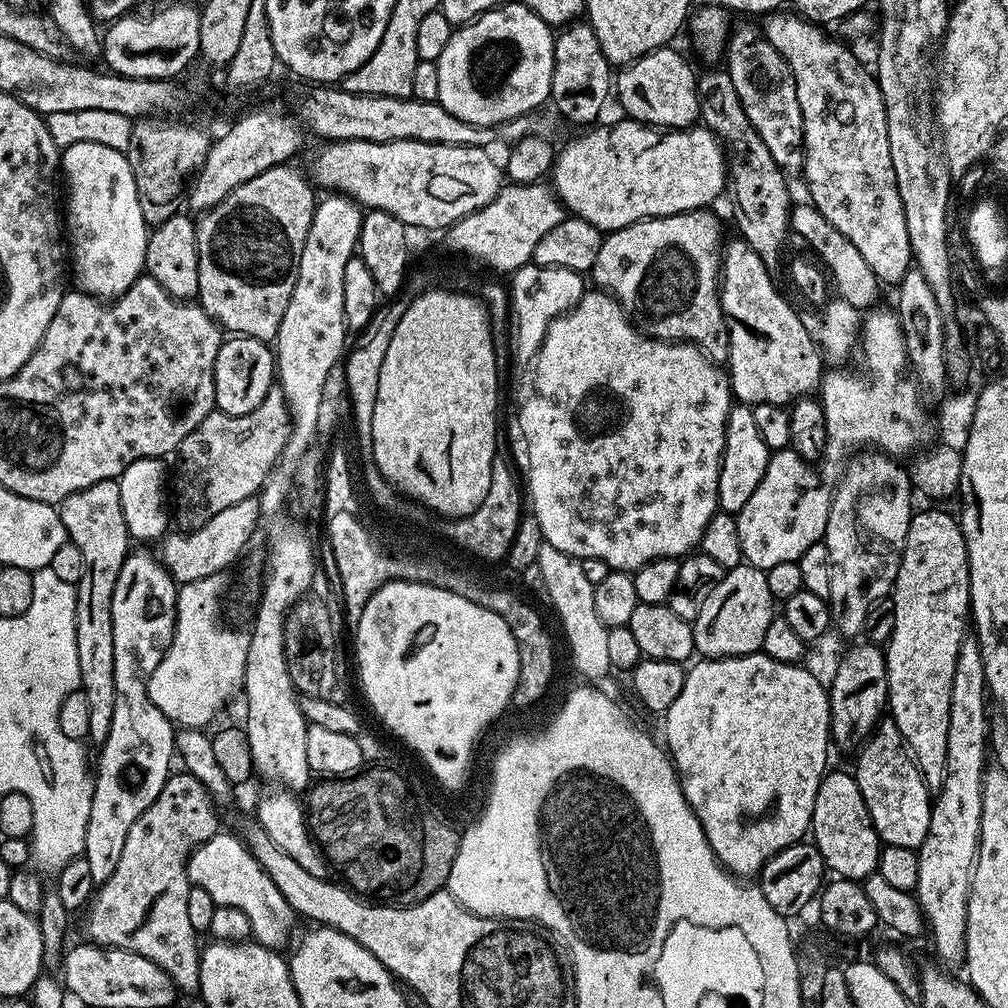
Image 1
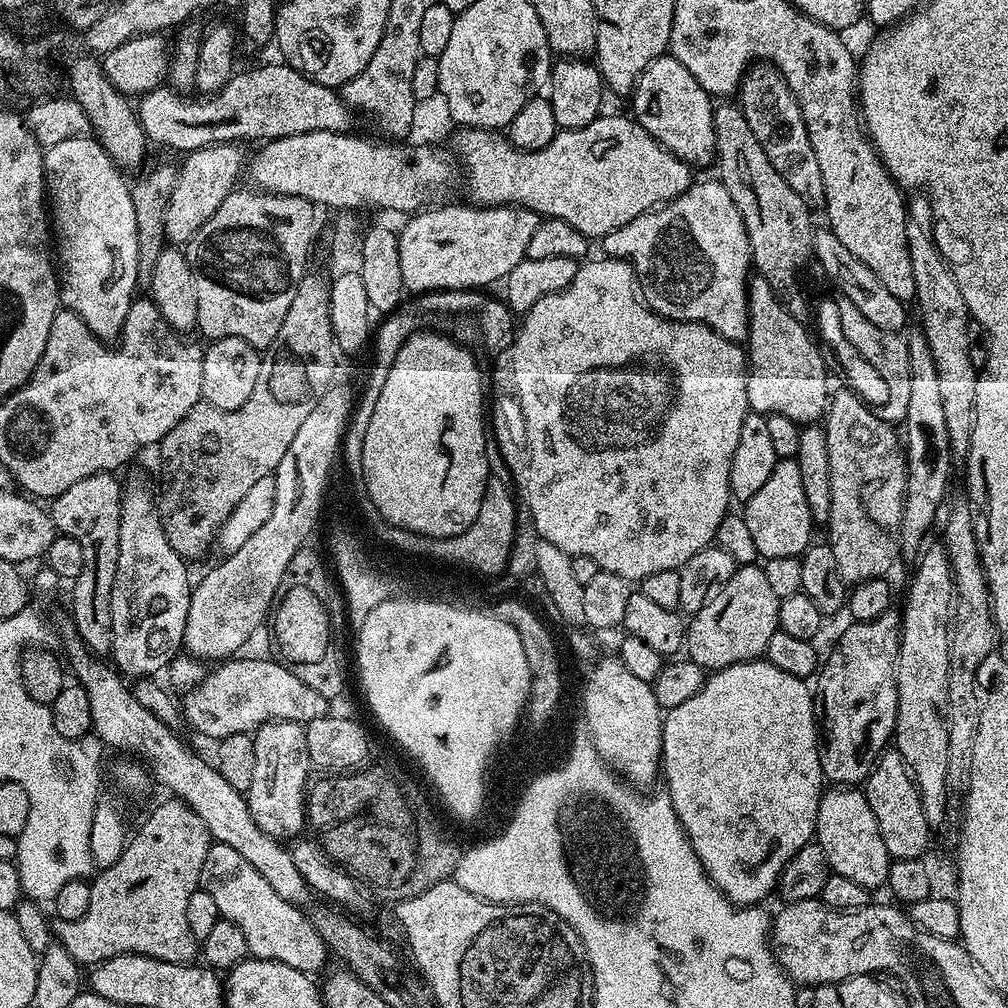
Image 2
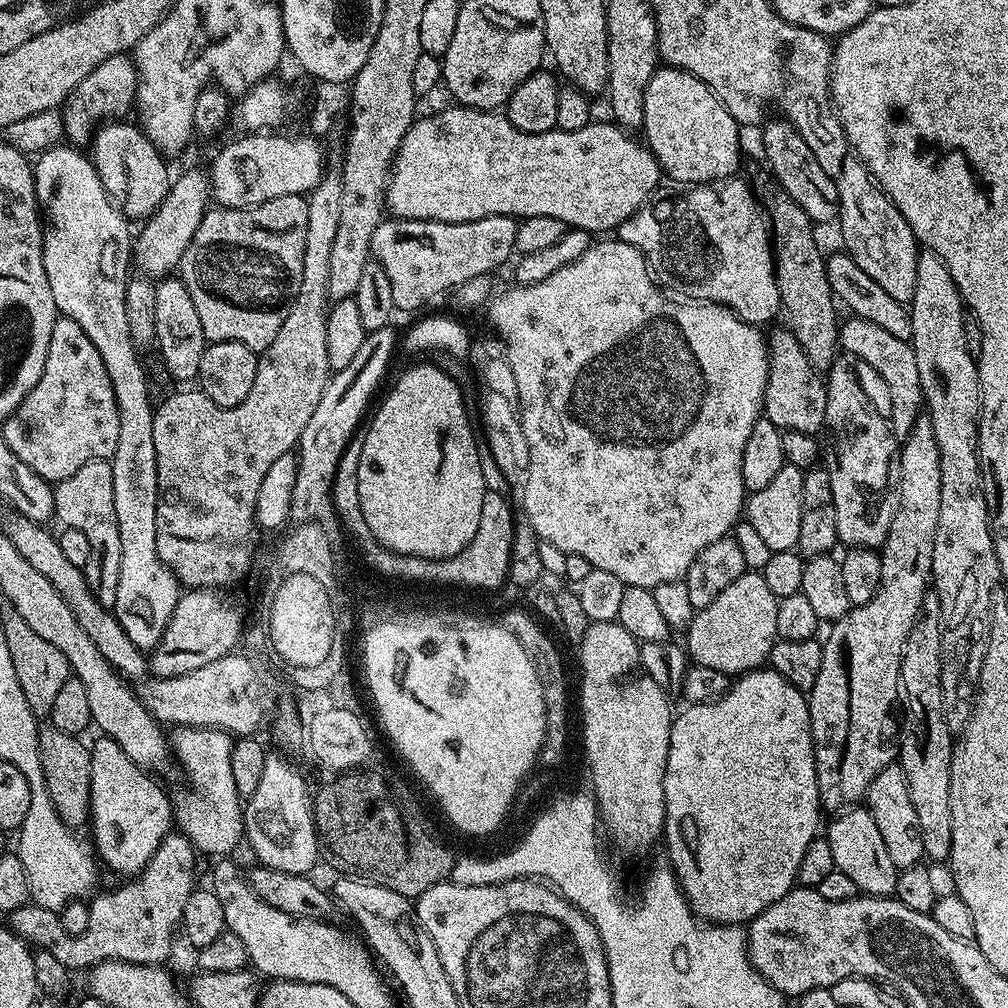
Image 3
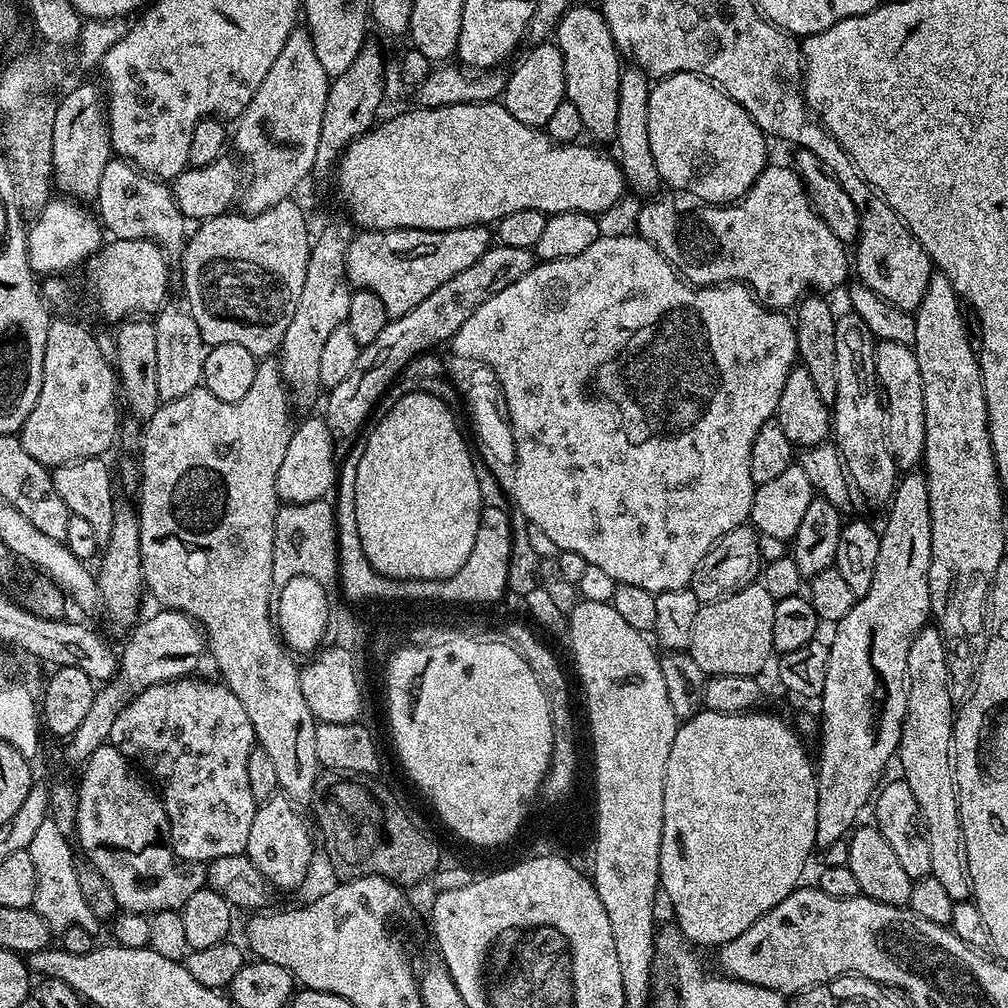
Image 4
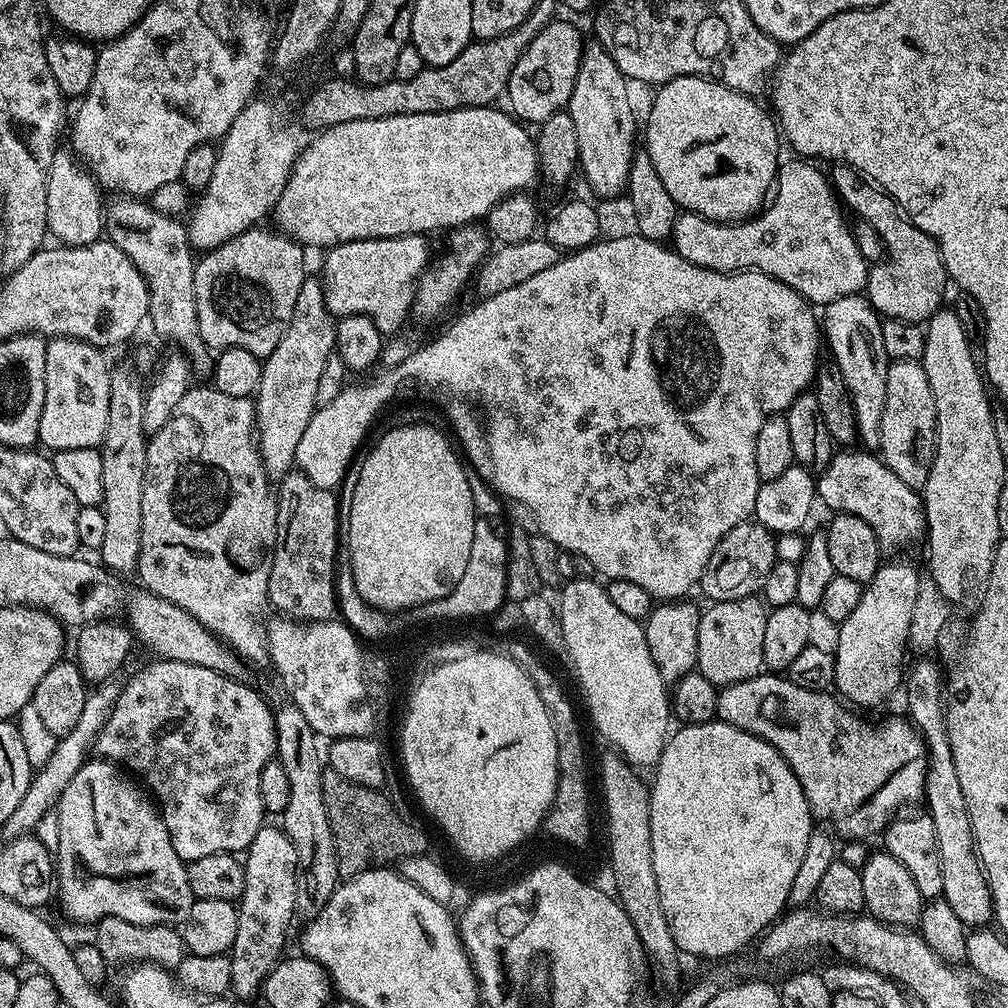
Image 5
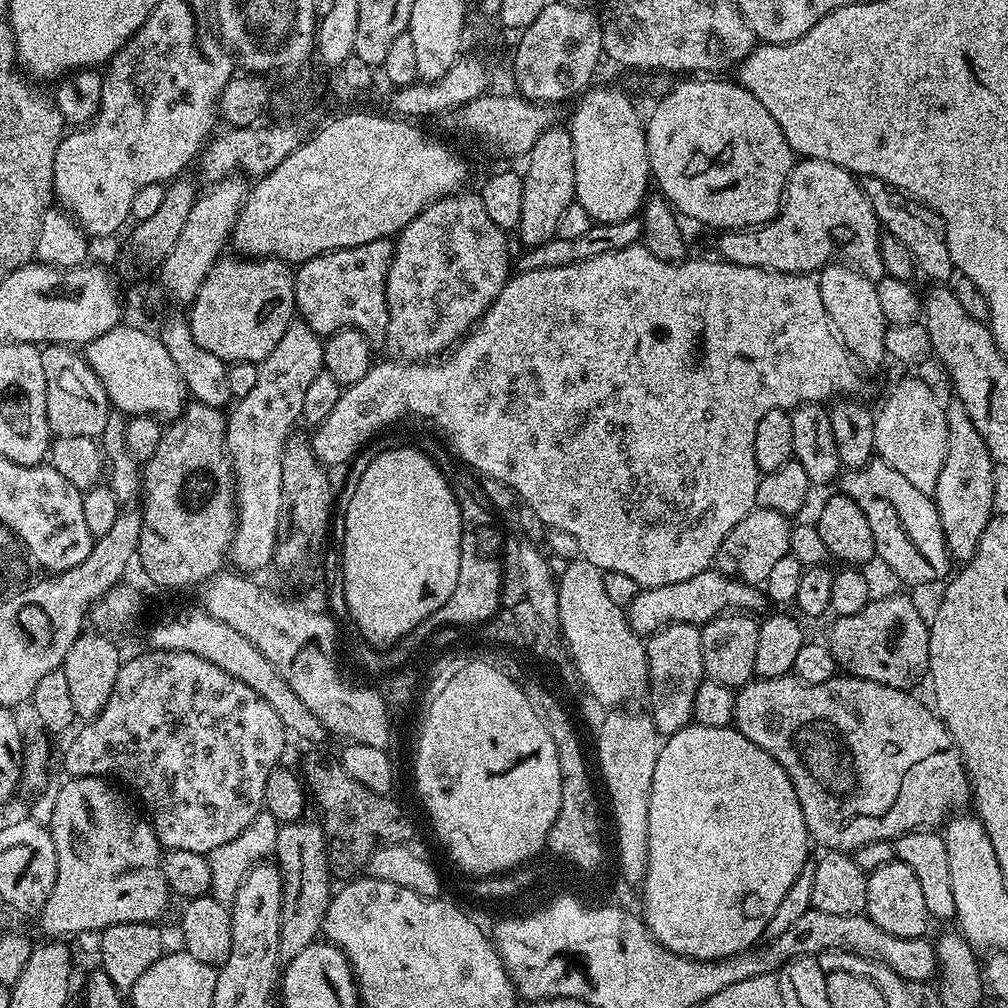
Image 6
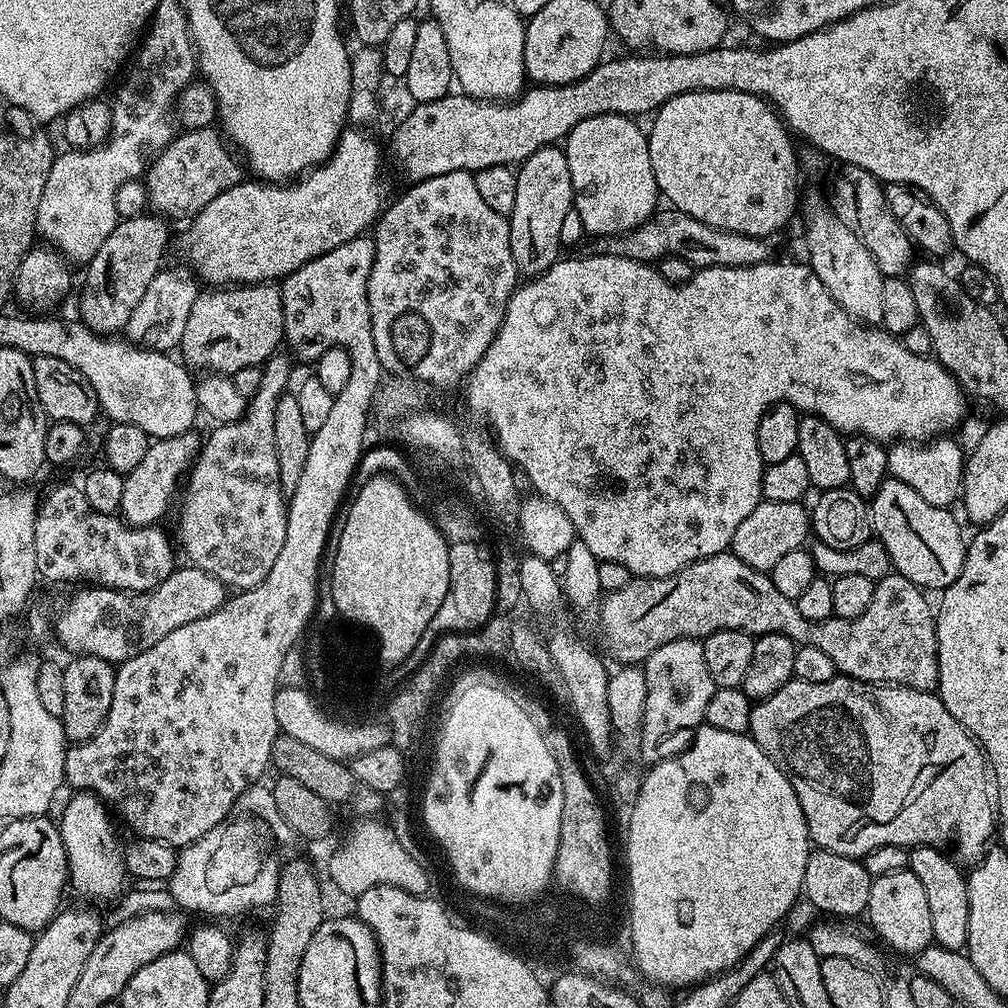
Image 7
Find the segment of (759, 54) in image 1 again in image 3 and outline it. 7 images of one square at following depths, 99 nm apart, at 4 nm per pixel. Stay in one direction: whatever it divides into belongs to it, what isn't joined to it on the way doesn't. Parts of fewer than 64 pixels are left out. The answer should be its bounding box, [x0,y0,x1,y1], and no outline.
[760,118,840,225]

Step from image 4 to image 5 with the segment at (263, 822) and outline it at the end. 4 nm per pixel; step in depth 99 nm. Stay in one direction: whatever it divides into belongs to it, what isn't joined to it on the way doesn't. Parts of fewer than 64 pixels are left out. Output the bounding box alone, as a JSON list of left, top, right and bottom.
[230,826,300,997]

